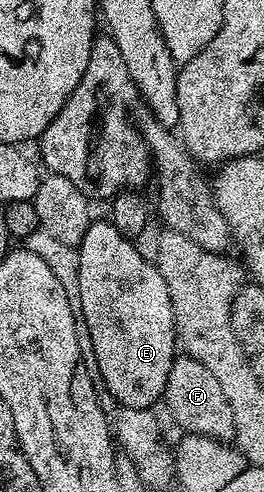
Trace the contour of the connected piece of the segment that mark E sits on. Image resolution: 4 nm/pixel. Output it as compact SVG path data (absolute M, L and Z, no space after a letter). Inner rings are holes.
M110 221L98 223L91 222L88 233L84 233L81 243L78 244L76 250L78 252L78 276L80 277L80 305L82 313L81 322L84 324L84 331L88 334L88 342L92 345L92 349L96 349L96 365L100 365L100 377L102 378L101 386L108 392L112 393L115 404L119 408L127 407L128 409L151 410L155 405L154 402L161 400L166 393L168 385L168 373L172 369L176 358L176 344L178 343L178 333L174 329L174 314L172 313L172 297L168 297L168 285L164 281L164 277L160 277L157 266L153 262L150 263L144 256L138 252L137 242L133 238L122 235L113 226Z

